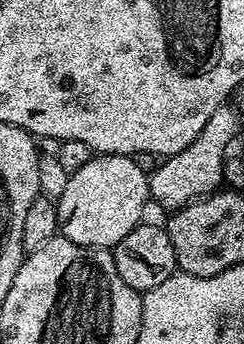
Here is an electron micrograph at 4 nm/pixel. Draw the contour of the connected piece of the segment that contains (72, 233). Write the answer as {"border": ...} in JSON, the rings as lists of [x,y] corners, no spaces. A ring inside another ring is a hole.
{"border":[[[104,153],[94,155],[84,167],[80,167],[75,173],[69,174],[67,187],[64,188],[62,197],[56,201],[58,207],[58,227],[61,236],[69,239],[77,245],[85,245],[95,249],[110,249],[128,231],[132,231],[143,220],[142,212],[148,206],[150,187],[148,184],[147,170],[142,170],[137,165],[135,158],[121,153]]]}

